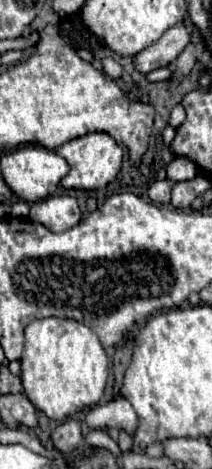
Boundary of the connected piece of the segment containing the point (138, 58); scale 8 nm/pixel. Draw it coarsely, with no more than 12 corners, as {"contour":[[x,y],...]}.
{"contour":[[178,23],[154,45],[132,57],[140,73],[172,63],[190,43],[188,27]]}

